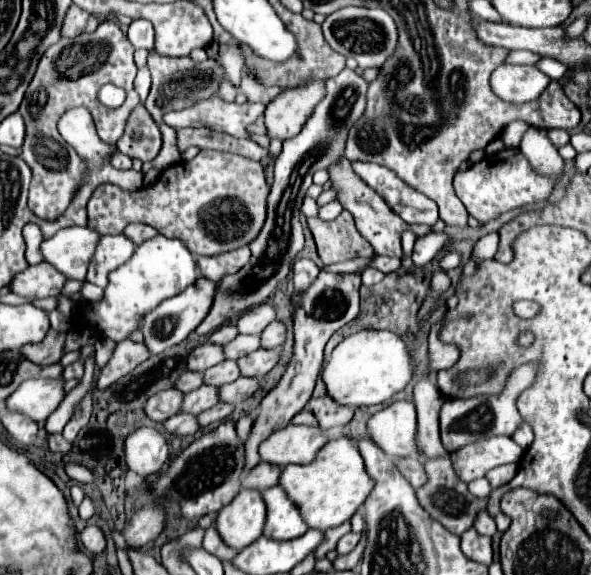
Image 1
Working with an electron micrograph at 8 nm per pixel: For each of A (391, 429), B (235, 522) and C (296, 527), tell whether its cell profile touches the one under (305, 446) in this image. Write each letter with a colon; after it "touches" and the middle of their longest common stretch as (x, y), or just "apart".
A: apart
B: apart
C: apart

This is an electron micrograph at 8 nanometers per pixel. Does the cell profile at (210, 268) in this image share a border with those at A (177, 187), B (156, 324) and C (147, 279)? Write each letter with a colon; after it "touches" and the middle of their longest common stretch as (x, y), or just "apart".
A: touches (218, 253)
B: touches (209, 278)
C: touches (196, 267)

